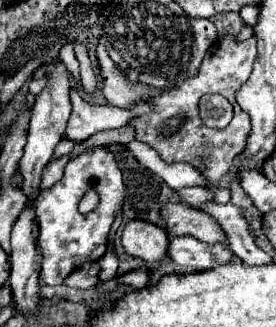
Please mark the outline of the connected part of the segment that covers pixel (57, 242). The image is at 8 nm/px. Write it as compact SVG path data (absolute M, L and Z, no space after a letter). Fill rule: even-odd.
M90 148L78 158L72 158L64 168L62 180L58 180L52 188L42 190L40 198L34 202L34 214L38 220L38 248L42 254L40 280L48 286L58 286L70 272L84 266L84 262L102 258L108 248L108 232L114 222L114 214L122 202L122 172L108 148ZM88 190L96 190L100 202L96 210L80 214L78 202Z

